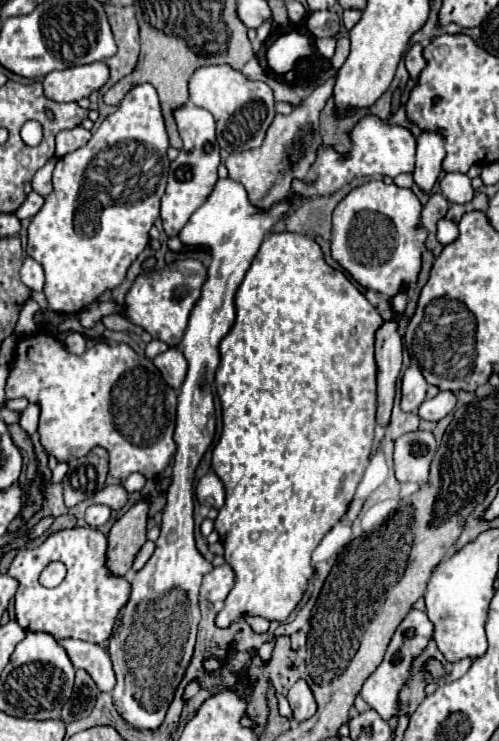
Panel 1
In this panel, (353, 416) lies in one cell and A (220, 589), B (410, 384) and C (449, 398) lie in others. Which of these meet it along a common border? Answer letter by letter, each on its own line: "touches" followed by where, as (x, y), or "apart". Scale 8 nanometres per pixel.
A: touches (234, 580)
B: apart
C: apart

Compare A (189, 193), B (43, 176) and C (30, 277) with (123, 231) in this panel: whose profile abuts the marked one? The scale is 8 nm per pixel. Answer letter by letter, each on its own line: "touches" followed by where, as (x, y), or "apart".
A: touches (165, 188)
B: touches (51, 178)
C: touches (43, 270)

